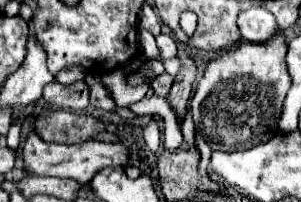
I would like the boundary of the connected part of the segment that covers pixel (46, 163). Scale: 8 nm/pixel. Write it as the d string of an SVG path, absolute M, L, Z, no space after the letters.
M34 131L26 135L24 141L24 167L34 175L54 175L54 177L70 177L80 185L86 185L90 177L102 167L126 167L130 161L130 149L122 143L102 143L88 141L82 145L54 145L44 143Z

